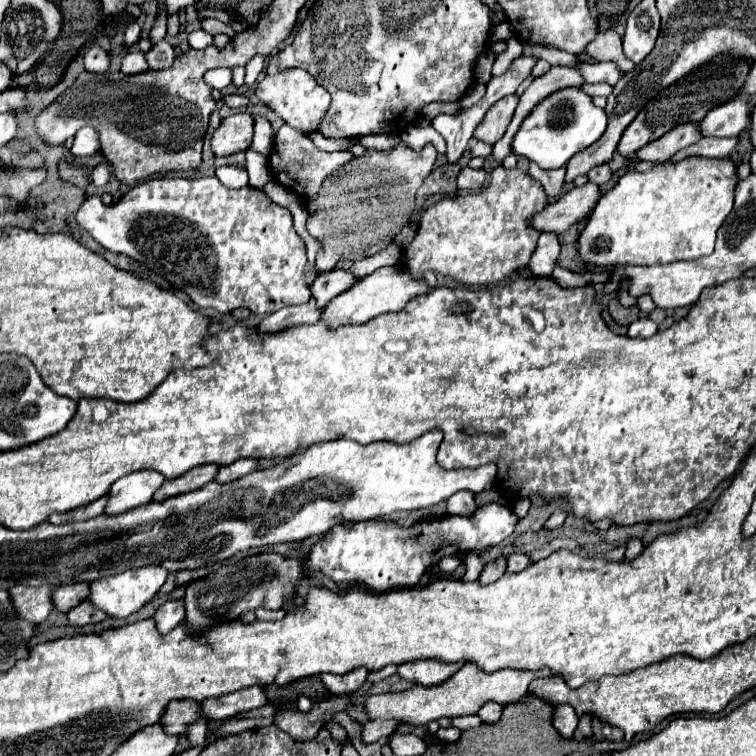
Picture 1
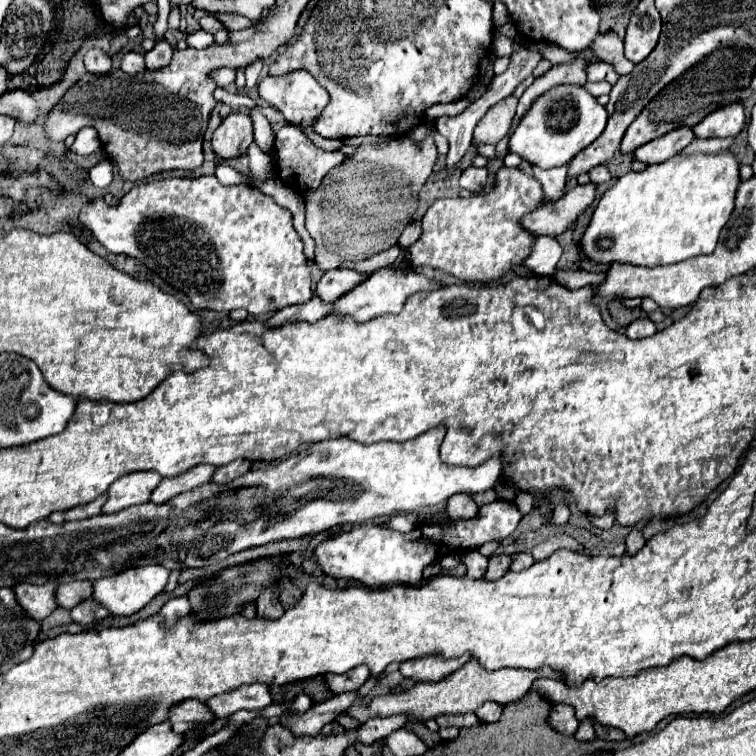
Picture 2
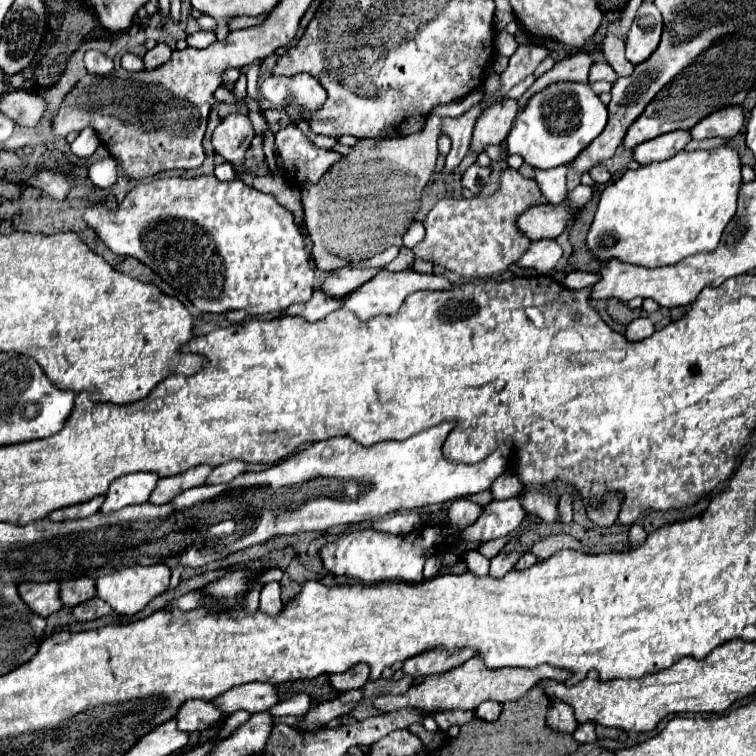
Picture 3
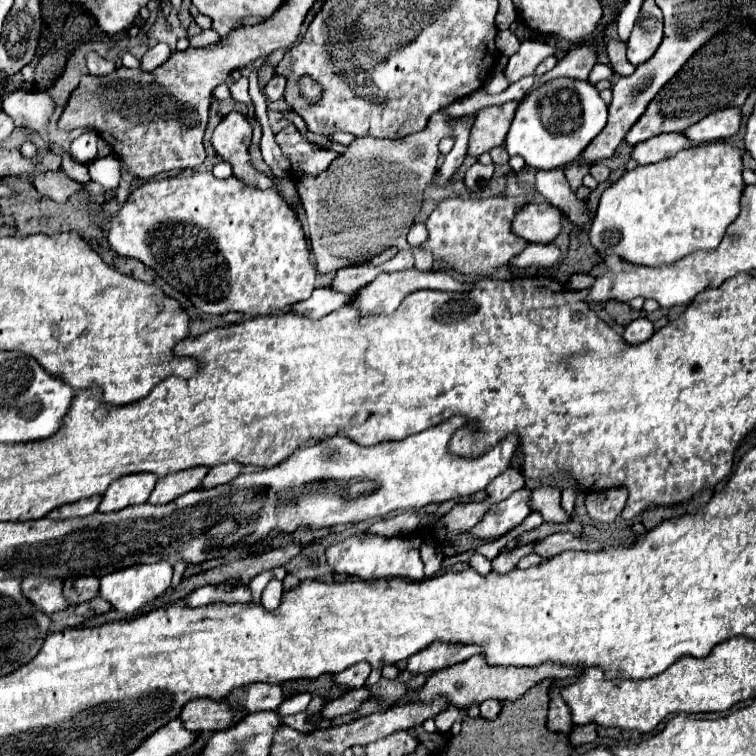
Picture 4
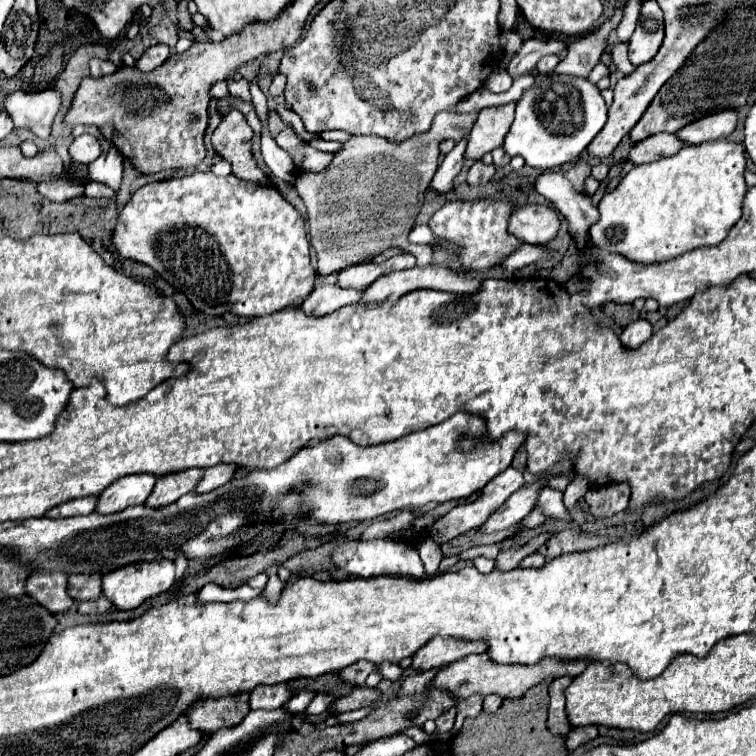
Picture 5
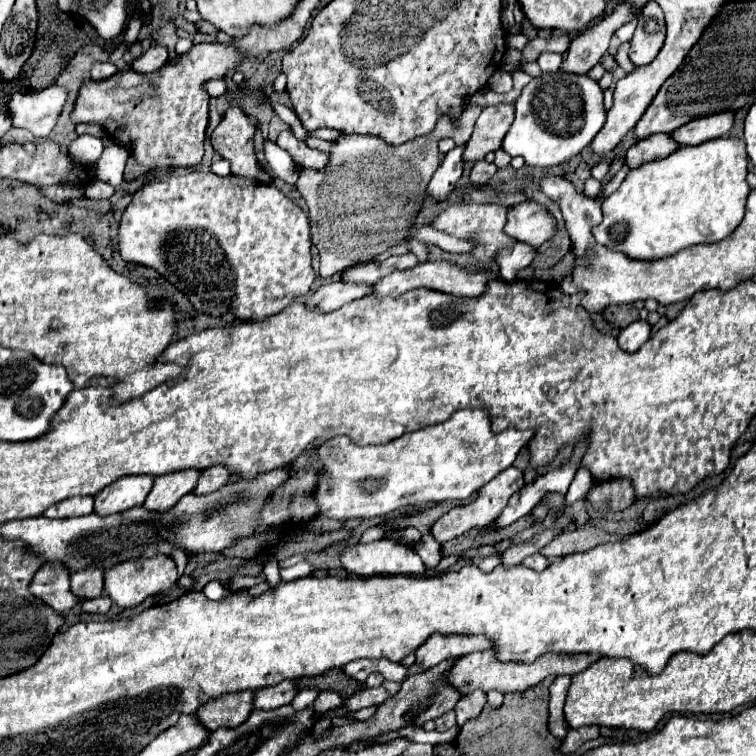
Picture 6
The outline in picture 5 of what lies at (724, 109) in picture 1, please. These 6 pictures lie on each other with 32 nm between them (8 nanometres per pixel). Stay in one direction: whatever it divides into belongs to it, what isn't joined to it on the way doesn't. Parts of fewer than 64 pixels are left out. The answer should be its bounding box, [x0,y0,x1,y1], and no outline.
[676,110,736,144]

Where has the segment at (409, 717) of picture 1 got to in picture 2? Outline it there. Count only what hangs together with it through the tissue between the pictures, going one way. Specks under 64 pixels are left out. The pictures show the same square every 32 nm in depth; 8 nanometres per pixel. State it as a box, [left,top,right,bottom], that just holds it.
[370,660,564,722]

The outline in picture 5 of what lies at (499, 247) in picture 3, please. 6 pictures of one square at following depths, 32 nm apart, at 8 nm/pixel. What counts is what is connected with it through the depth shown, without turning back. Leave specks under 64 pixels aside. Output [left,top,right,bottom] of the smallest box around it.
[428,202,520,272]

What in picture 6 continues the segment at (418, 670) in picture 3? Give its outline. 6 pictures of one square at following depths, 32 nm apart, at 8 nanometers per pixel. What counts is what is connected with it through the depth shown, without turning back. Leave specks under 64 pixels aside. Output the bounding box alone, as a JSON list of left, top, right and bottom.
[416,636,492,668]

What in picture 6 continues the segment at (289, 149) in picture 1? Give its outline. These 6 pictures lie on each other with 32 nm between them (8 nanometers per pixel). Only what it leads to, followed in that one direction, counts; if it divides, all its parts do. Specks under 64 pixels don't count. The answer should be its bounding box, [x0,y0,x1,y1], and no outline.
[278,130,328,170]

